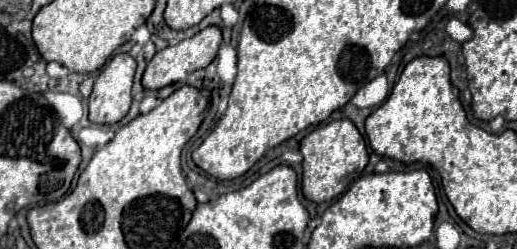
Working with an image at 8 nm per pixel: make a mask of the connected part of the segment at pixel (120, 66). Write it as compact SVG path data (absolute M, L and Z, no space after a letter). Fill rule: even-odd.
M116 54L100 72L88 98L88 120L94 124L116 124L130 110L130 90L136 60L130 54Z

